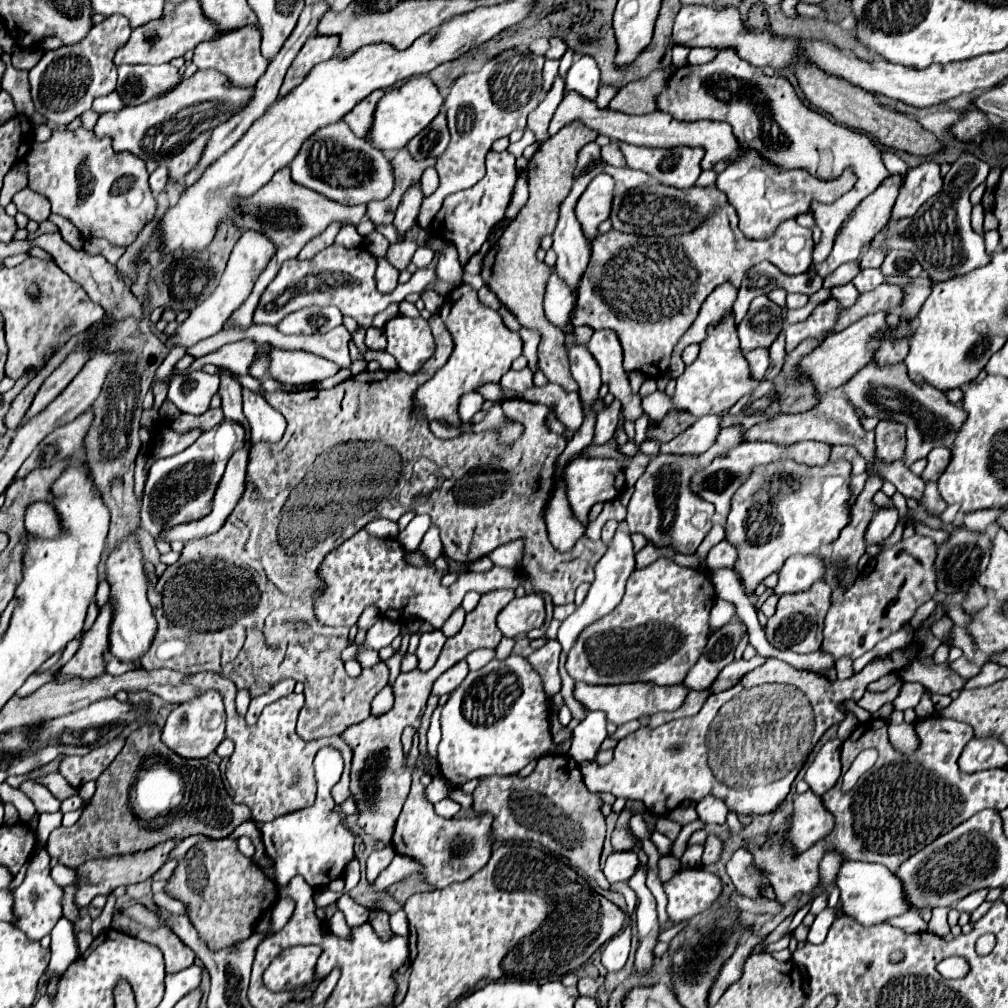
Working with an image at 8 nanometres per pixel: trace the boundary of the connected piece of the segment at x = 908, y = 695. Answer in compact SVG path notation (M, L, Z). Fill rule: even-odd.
M904 682L902 688L900 688L900 694L898 694L898 698L892 702L892 706L894 706L894 710L902 710L902 712L904 712L904 710L908 710L908 708L914 708L914 706L920 702L922 694L924 694L924 686L922 686L922 684Z

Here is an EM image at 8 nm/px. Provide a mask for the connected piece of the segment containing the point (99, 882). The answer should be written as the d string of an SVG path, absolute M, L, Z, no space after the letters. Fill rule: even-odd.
M176 840L164 842L156 848L150 848L148 852L136 852L136 856L114 856L112 860L86 860L76 868L76 896L74 904L76 908L86 908L96 896L112 894L122 884L138 884L154 876L154 872L168 860L170 850L176 846Z

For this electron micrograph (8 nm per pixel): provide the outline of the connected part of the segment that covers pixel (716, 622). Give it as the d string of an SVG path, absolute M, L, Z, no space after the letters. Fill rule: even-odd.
M716 598L710 612L710 630L714 633L720 627L736 618L736 616L736 607L734 604Z

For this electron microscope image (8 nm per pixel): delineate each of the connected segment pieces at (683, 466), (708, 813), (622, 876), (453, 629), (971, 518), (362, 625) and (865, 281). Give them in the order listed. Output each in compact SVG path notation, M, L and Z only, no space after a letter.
M734 426L720 430L714 446L700 456L654 456L646 472L638 478L634 486L634 496L628 504L628 516L626 516L628 532L644 534L656 548L672 546L678 554L694 554L712 528L710 518L714 514L714 508L712 504L702 502L694 492L690 492L688 478L696 468L708 464L712 456L718 456L720 452L728 452L740 442L742 442L742 430Z
M706 796L696 804L698 816L700 820L704 820L706 824L726 824L726 814L728 814L728 806L724 804L724 800L716 798L716 796Z
M612 852L604 866L604 876L610 884L614 882L628 882L638 868L636 852Z
M458 608L448 620L446 620L446 624L442 626L442 632L446 634L446 638L452 638L452 636L456 636L458 632L460 632L460 628L462 628L462 624L464 624L464 610L462 608Z
M976 510L976 512L968 512L968 516L964 514L966 528L976 532L986 532L988 526L994 522L996 522L996 510Z
M366 608L358 620L358 630L368 630L370 626L373 626L379 618L379 612L377 608Z
M864 270L864 272L860 272L854 280L852 280L852 284L856 286L856 290L862 294L862 292L868 292L868 290L874 290L876 286L880 286L884 282L884 276L882 276L882 272L880 270Z

